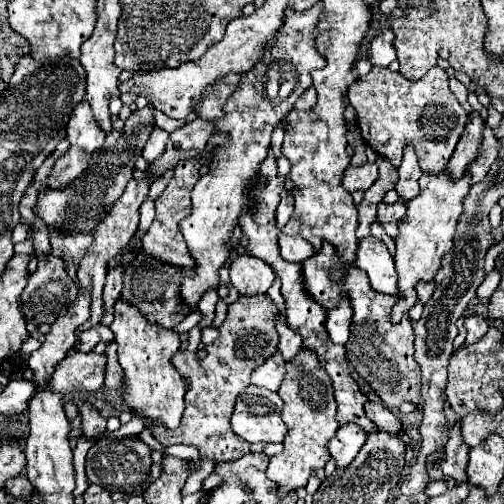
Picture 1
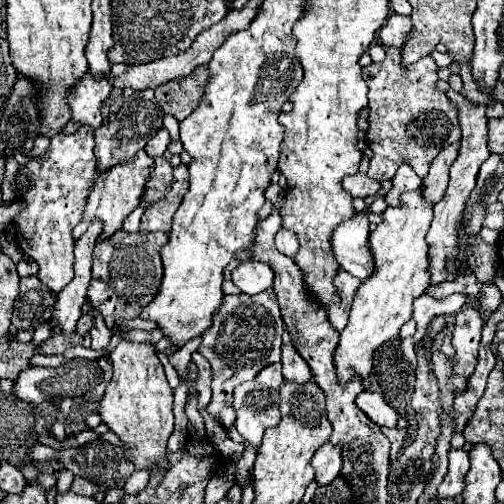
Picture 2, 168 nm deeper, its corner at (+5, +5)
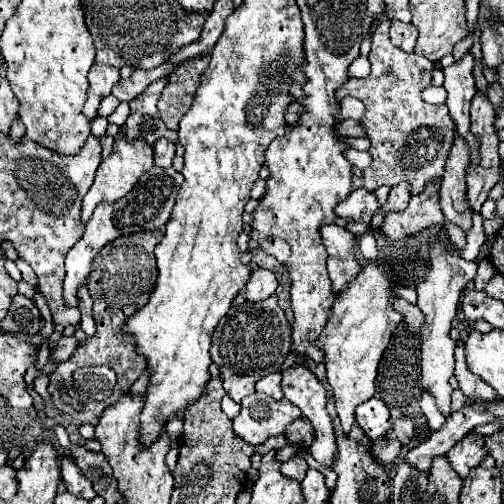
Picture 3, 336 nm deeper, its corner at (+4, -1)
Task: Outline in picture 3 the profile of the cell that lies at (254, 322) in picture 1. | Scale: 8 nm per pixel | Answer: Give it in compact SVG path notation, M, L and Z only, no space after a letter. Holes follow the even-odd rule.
M276 294L260 302L244 302L240 306L232 306L230 312L218 322L214 330L214 340L210 348L212 362L220 368L220 376L224 380L226 394L240 402L244 396L254 392L254 384L272 372L280 372L284 358L292 346L288 320L278 306Z

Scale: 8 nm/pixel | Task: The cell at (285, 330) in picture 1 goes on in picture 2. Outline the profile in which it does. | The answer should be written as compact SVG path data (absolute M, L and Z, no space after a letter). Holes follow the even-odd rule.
M285 344L283 346L281 364L283 364L283 378L285 378L285 382L307 384L307 382L313 380L309 364L297 354L297 350L293 348L293 344Z

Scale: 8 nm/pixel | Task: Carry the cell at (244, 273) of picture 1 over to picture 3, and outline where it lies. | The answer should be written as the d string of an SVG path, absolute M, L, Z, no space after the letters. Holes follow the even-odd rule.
M258 268L258 270L254 270L254 272L250 274L250 280L248 280L248 284L242 288L240 294L244 296L244 300L256 302L256 300L264 300L264 298L272 296L272 294L276 292L276 286L278 286L276 276L274 276L270 270Z

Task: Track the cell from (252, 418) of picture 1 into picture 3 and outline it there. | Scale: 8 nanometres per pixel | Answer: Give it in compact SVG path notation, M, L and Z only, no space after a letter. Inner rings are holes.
M254 392L242 400L240 414L234 418L234 432L244 442L258 446L270 436L282 434L298 416L302 416L302 412L290 404L290 400L274 400L266 394Z

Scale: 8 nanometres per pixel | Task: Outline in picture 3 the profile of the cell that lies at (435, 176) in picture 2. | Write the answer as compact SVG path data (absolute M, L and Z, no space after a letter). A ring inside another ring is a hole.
M442 178L430 180L430 184L426 184L426 188L418 196L410 198L406 210L388 212L380 228L388 240L400 240L400 238L418 234L420 230L432 228L436 224L446 224L446 218L442 216L440 200L438 200L440 182Z

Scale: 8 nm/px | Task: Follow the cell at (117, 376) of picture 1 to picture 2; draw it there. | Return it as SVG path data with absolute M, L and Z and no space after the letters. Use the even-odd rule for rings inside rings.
M91 308L89 312L91 312L91 316L93 316L93 328L91 328L91 332L89 332L89 336L91 336L91 340L93 340L91 348L95 348L95 350L105 348L105 346L109 344L109 340L111 340L111 332L109 332L109 328L105 326L103 318L99 316L99 312L97 312L95 308Z

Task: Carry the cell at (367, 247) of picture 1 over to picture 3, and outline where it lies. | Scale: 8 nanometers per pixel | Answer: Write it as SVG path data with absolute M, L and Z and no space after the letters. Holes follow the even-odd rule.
M326 224L320 228L322 242L330 256L354 256L356 254L356 234L338 226Z

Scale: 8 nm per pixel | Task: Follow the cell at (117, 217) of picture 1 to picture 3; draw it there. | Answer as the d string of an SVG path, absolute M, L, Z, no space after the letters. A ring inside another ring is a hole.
M118 132L116 136L118 140L114 142L114 150L112 154L100 164L98 172L96 172L96 178L90 186L90 190L86 192L84 196L84 202L82 202L82 212L80 212L80 220L86 224L94 212L94 208L100 204L100 202L114 202L114 200L120 200L120 196L126 196L126 192L130 192L130 188L134 188L134 184L140 180L140 176L150 170L154 166L154 156L152 156L152 146L146 144L144 140L136 140L136 142L126 142L124 134Z

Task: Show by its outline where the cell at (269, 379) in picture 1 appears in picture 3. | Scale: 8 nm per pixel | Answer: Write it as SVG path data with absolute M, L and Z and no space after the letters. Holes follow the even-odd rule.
M280 372L268 374L268 376L264 376L264 378L256 384L256 390L258 390L258 392L264 392L264 394L268 394L268 396L272 396L274 400L280 400L280 398L284 398L282 388L280 388L280 380L282 380Z

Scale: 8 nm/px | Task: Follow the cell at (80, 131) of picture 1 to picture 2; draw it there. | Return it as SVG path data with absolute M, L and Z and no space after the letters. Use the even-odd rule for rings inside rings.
M87 72L77 82L73 92L69 94L69 106L73 110L73 122L81 122L81 124L99 128L103 124L101 106L103 106L105 98L109 98L111 88L113 88L113 84L111 84L109 76L95 78L93 74Z

